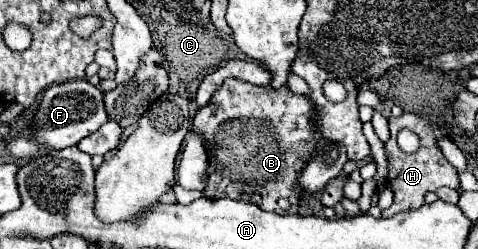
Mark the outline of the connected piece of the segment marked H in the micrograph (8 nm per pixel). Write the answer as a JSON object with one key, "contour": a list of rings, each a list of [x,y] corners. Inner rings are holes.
{"contour":[[[402,113],[400,117],[390,117],[388,123],[390,123],[390,133],[392,135],[384,143],[384,149],[386,149],[386,159],[388,159],[388,183],[390,183],[390,189],[394,193],[394,203],[386,211],[382,211],[382,217],[394,217],[396,213],[412,211],[412,209],[422,207],[424,195],[428,191],[438,191],[440,187],[460,189],[458,171],[446,161],[446,157],[440,151],[440,145],[438,145],[440,139],[448,137],[448,127],[446,125],[438,125],[434,121],[428,121],[426,117],[418,117],[416,113]],[[404,127],[412,129],[420,137],[420,151],[416,151],[412,155],[402,153],[396,145],[396,133]]]}

